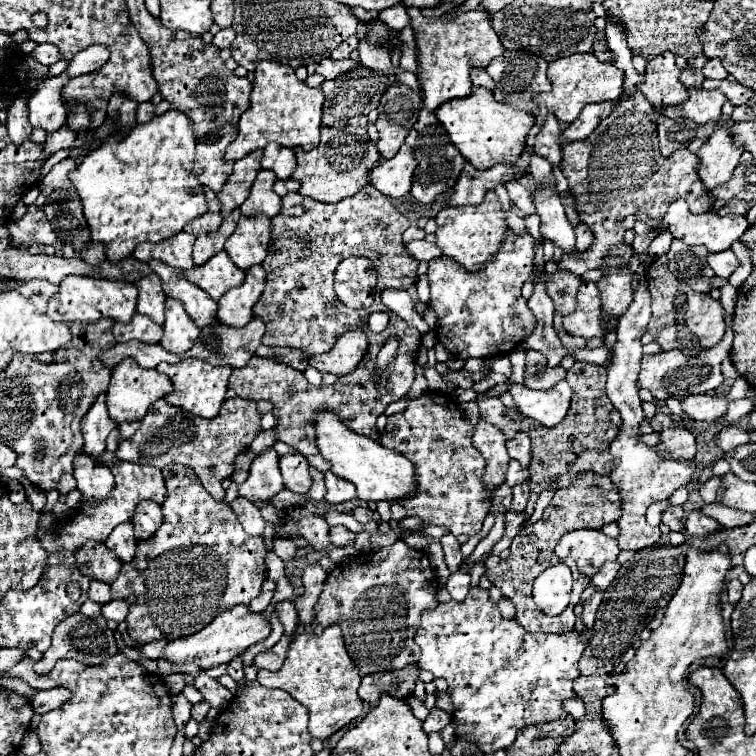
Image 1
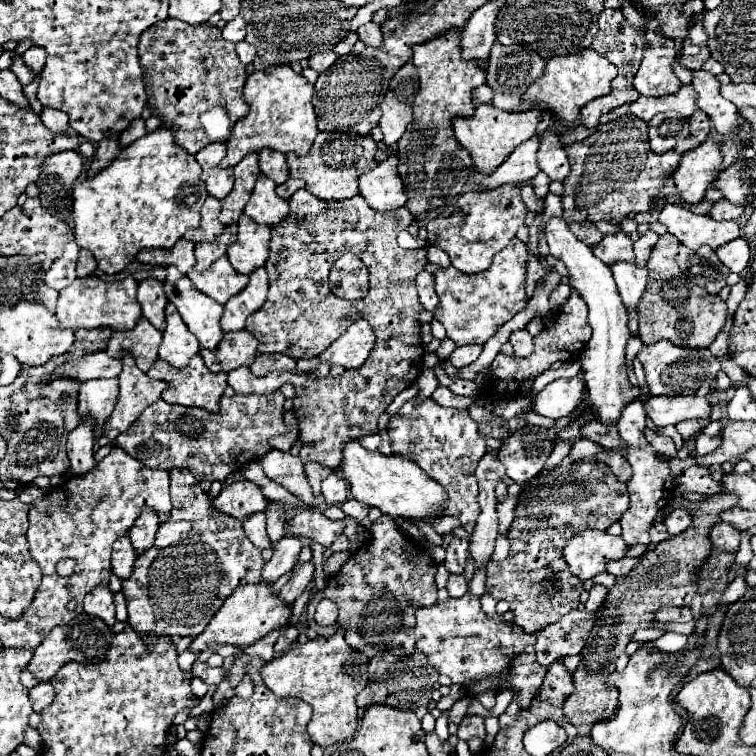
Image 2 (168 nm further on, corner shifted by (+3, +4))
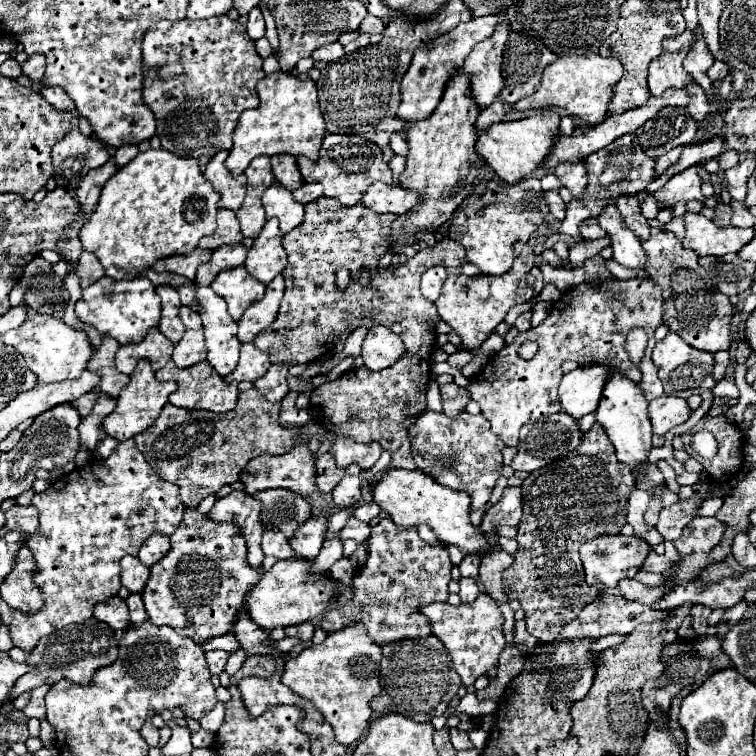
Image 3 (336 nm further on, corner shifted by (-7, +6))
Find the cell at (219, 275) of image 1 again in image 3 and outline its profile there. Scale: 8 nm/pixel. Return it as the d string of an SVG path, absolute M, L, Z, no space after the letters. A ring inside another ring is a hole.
M238 266L220 272L216 282L212 282L212 290L226 300L230 316L234 320L240 320L250 304L264 298L266 286L252 278L244 266Z

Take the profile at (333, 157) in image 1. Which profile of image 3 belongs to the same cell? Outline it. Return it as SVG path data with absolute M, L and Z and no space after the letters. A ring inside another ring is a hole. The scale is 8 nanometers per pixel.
M328 134L322 142L318 160L312 162L300 156L298 168L304 182L320 182L324 186L324 196L336 198L342 206L356 206L364 196L364 190L376 180L392 184L392 170L382 160L380 146L354 134Z

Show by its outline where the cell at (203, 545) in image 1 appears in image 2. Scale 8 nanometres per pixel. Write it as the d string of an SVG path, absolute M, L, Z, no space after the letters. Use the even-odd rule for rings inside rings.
M170 470L170 496L170 516L160 524L154 546L136 558L130 578L122 580L122 594L128 604L128 624L134 632L156 636L198 636L208 626L214 612L238 586L258 584L262 580L260 572L264 560L260 548L254 548L254 544L246 538L242 522L218 512L212 498L200 488L190 470Z

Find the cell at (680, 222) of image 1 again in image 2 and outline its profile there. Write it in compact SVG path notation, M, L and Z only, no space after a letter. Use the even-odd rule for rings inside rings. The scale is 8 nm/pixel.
M670 202L664 204L658 220L668 228L670 234L674 234L690 250L696 250L704 244L716 250L718 246L736 240L740 236L740 226L736 220L716 222L710 216L694 214L688 208Z

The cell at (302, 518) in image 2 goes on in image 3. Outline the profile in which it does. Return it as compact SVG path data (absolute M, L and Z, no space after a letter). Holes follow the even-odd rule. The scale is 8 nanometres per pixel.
M352 516L352 518L348 520L348 524L340 530L340 538L342 538L342 540L352 538L352 540L356 540L356 542L364 542L368 536L370 536L370 524L360 522L360 520L354 518L354 516Z

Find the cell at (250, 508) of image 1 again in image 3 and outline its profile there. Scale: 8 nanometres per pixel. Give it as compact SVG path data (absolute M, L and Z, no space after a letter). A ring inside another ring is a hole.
M268 530L262 536L262 550L266 556L274 556L278 560L286 560L294 556L294 550L288 542L288 538L284 534L280 534L278 530Z

